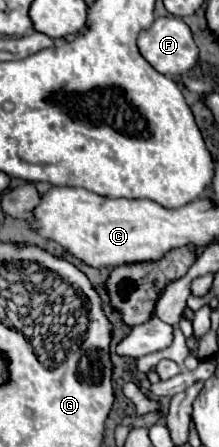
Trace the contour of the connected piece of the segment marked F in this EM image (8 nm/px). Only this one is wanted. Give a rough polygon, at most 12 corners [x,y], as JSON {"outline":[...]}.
{"outline":[[159,17],[137,47],[163,75],[183,75],[199,47],[179,17]]}

